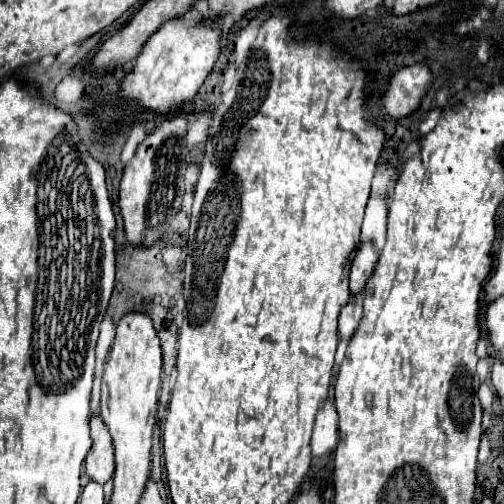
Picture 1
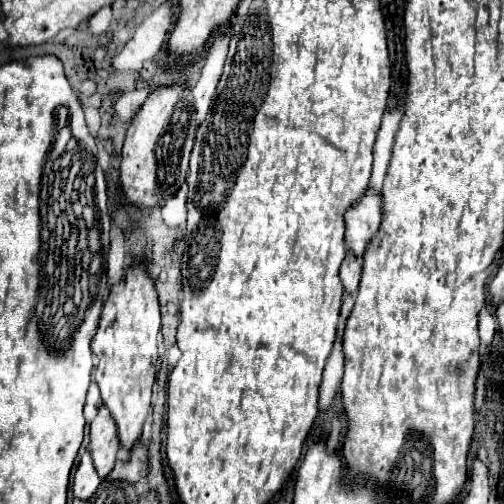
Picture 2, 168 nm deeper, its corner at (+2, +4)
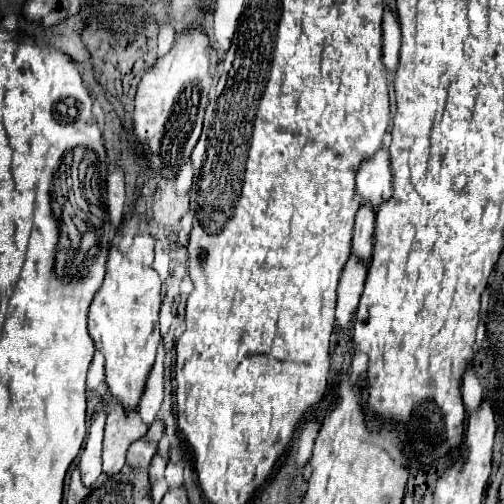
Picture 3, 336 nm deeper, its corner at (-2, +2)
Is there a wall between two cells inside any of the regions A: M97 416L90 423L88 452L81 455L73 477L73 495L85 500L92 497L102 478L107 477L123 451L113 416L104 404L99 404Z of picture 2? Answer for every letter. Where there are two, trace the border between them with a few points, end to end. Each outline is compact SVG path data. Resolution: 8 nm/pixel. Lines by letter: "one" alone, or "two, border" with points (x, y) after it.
A: two, border (89, 451), (96, 473), (101, 478)

